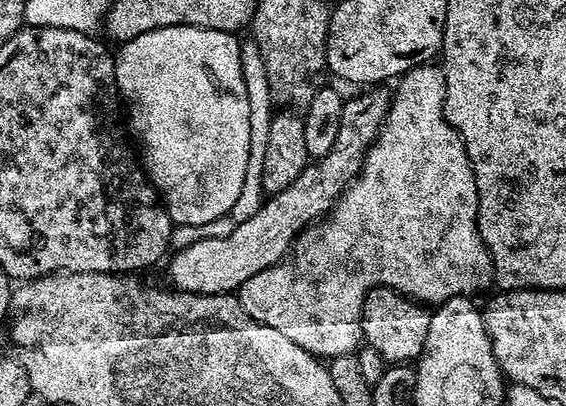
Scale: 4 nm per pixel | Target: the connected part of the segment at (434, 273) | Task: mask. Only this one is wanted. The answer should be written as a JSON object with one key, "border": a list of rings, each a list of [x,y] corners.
{"border":[[[434,63],[417,65],[399,76],[396,84],[398,86],[393,86],[392,89],[390,110],[386,112],[386,122],[383,123],[382,130],[378,132],[378,137],[362,161],[362,172],[351,181],[350,186],[339,197],[334,208],[299,235],[285,259],[278,261],[264,271],[260,271],[260,275],[252,275],[252,279],[248,279],[248,283],[244,283],[236,291],[238,302],[244,307],[248,316],[272,327],[272,331],[280,331],[280,335],[292,339],[292,343],[296,343],[296,347],[304,347],[306,353],[319,359],[354,353],[363,344],[362,308],[364,307],[364,299],[368,295],[368,291],[372,291],[376,287],[394,289],[397,293],[403,293],[411,301],[417,301],[427,307],[437,307],[453,297],[473,298],[474,293],[482,293],[486,288],[491,288],[494,279],[492,259],[480,239],[480,231],[478,230],[478,192],[476,191],[472,163],[468,159],[460,135],[446,122],[442,114],[446,88],[441,68]]]}

